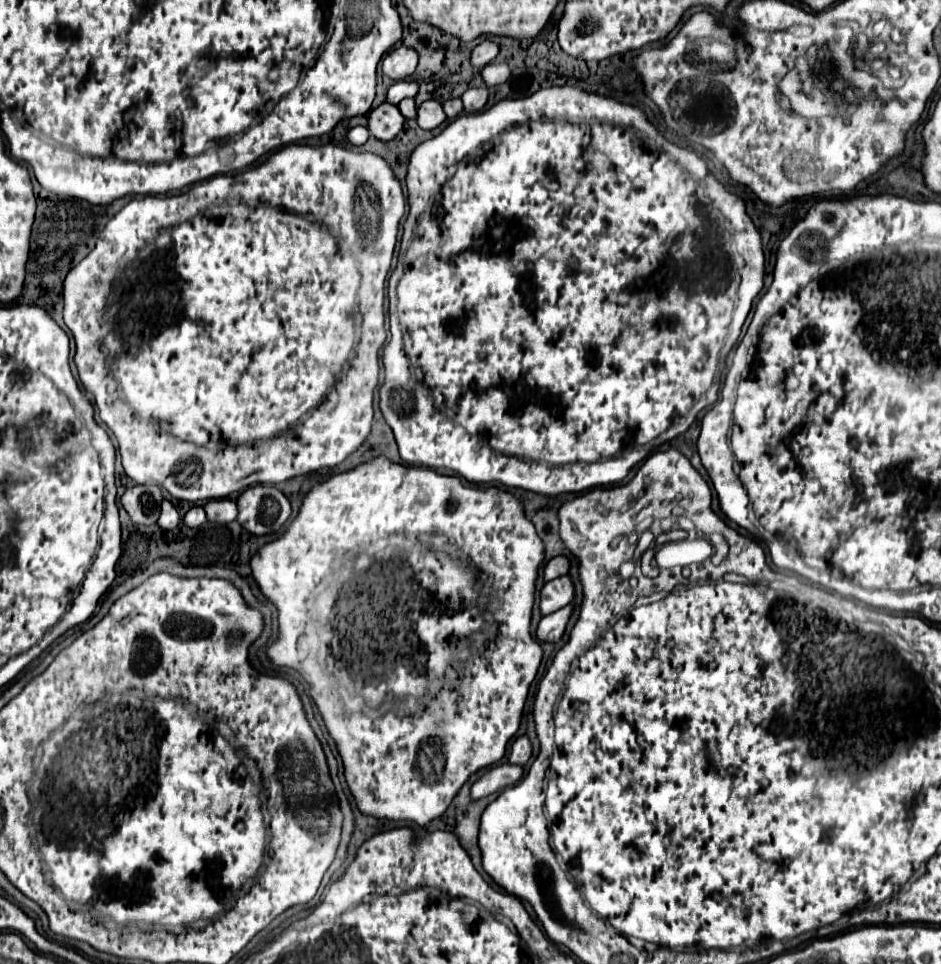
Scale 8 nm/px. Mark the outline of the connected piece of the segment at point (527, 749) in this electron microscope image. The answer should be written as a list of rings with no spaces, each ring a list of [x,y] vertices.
[[[527,735],[523,737],[517,737],[515,743],[513,743],[513,751],[509,753],[509,763],[515,763],[515,765],[525,765],[529,761],[533,753],[533,745],[529,741]]]

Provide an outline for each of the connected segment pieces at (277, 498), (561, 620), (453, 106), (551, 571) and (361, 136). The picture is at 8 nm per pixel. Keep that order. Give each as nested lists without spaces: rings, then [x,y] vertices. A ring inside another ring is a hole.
[[[255,485],[237,499],[237,521],[253,535],[277,533],[291,515],[287,497],[273,485]]]
[[[567,605],[567,607],[561,607],[559,611],[555,611],[551,615],[545,615],[539,623],[539,629],[537,629],[539,641],[557,643],[565,633],[565,627],[569,623],[571,613],[573,613],[573,605]]]
[[[449,99],[443,103],[443,107],[445,107],[445,113],[449,119],[455,119],[457,115],[463,113],[463,101],[461,99]]]
[[[563,555],[553,557],[545,567],[545,581],[551,581],[551,579],[557,579],[557,577],[565,575],[569,571],[569,565],[571,563],[569,563],[567,557],[563,557]]]
[[[353,127],[351,131],[348,131],[348,142],[354,146],[361,146],[367,141],[367,137],[369,137],[369,131],[365,129],[365,127]]]

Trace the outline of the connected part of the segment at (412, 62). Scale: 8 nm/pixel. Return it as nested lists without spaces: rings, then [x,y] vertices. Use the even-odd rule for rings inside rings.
[[[397,47],[393,49],[385,59],[383,59],[383,73],[389,75],[391,79],[407,79],[413,75],[417,67],[417,51],[413,47]]]

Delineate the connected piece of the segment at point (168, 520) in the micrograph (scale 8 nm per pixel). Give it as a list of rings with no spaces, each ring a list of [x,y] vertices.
[[[163,501],[163,505],[161,505],[161,517],[157,521],[159,527],[161,529],[175,529],[179,525],[179,521],[181,521],[181,517],[179,517],[177,509],[173,507],[173,503]]]

